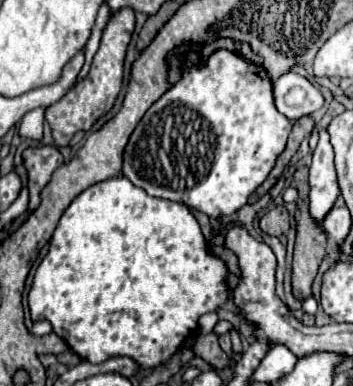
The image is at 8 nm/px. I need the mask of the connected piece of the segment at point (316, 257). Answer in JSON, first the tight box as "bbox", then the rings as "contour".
{"bbox":[292,168,328,298],"contour":[[[300,168],[296,174],[294,174],[294,180],[292,180],[292,186],[298,190],[298,212],[296,212],[296,224],[298,224],[298,234],[296,234],[296,246],[294,246],[294,262],[292,262],[292,292],[296,298],[306,298],[310,292],[312,292],[312,282],[314,282],[314,276],[318,272],[318,266],[326,254],[326,246],[328,246],[328,240],[326,240],[326,234],[324,230],[320,228],[320,224],[316,220],[312,220],[312,214],[308,212],[308,192],[310,192],[310,186],[308,186],[308,168]]]}

